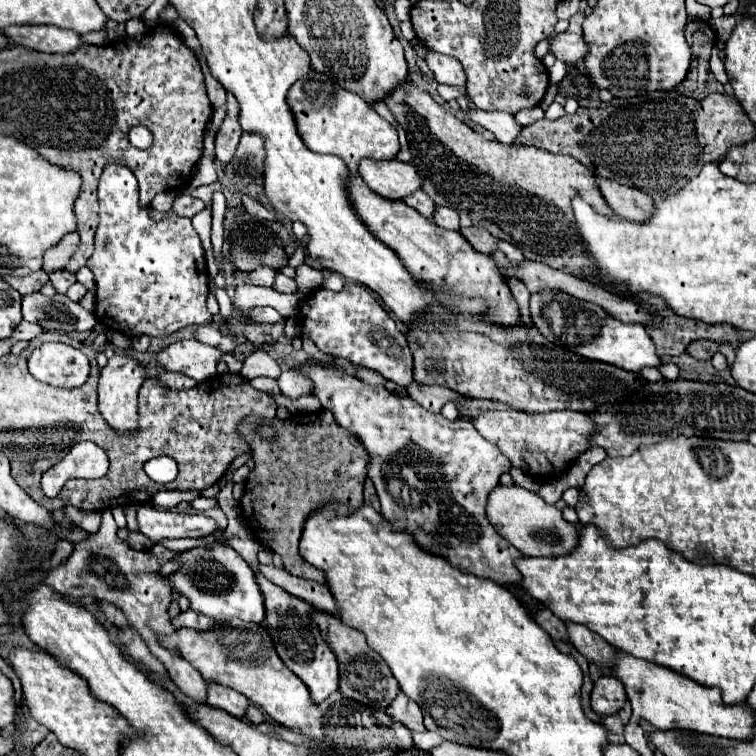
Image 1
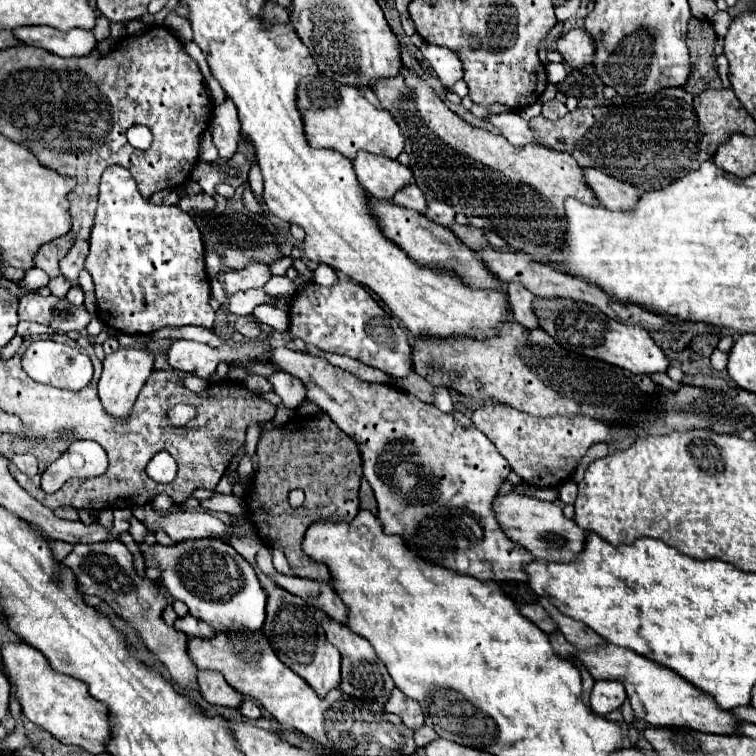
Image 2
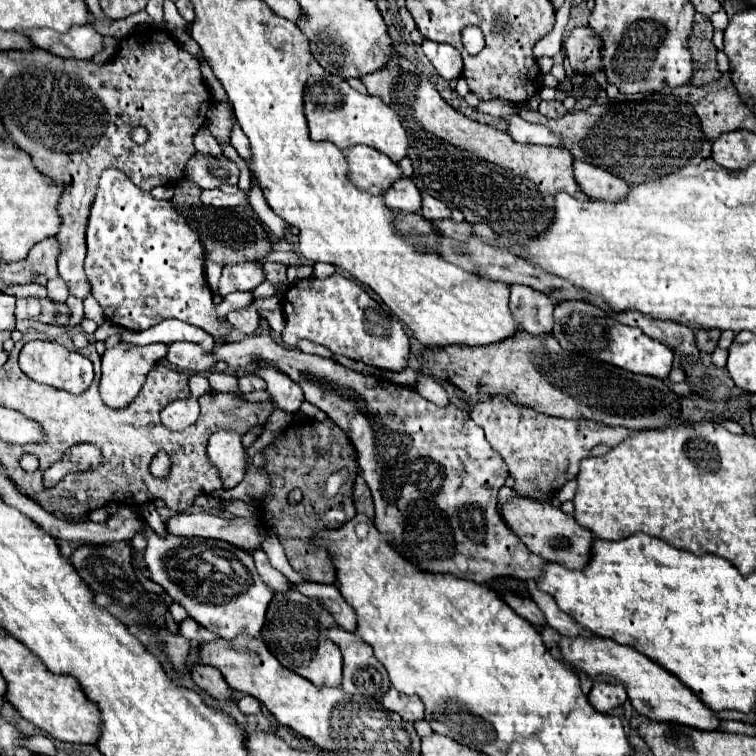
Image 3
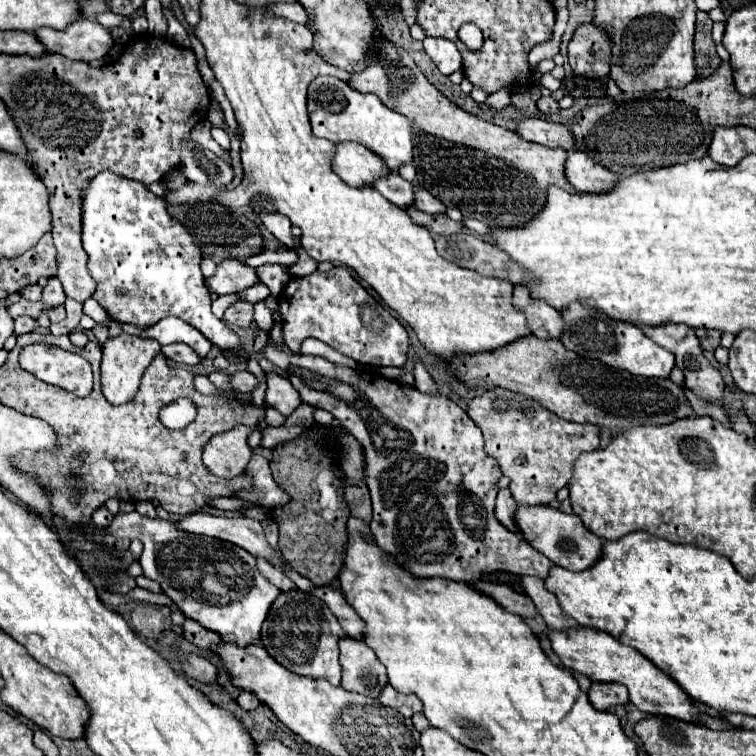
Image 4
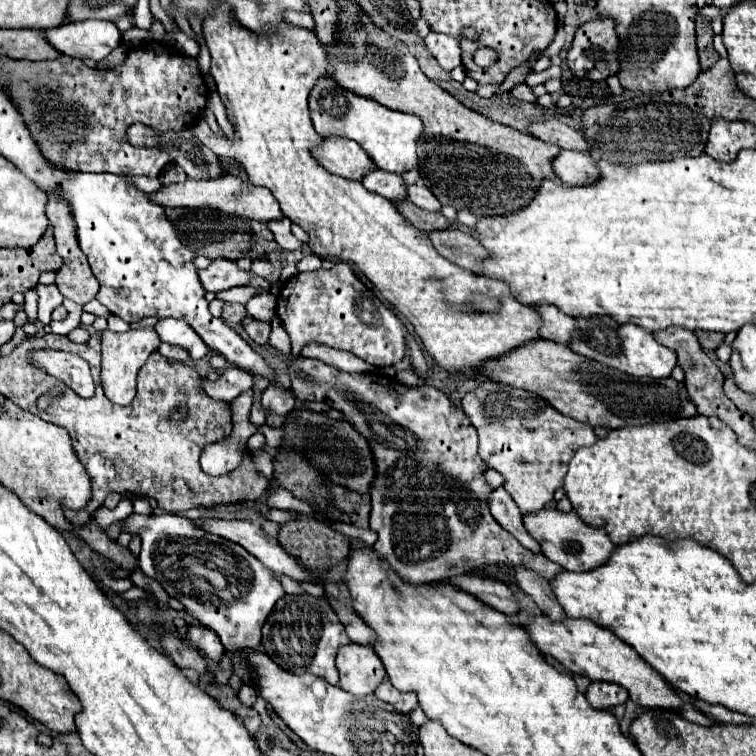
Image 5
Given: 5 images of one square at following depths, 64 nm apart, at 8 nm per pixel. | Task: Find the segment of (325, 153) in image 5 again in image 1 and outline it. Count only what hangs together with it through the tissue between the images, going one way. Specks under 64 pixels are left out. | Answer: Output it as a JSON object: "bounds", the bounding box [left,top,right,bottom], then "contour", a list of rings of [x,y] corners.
{"bounds":[358,158,422,200],"contour":[[[364,158],[360,160],[358,174],[372,192],[390,200],[400,200],[418,190],[422,184],[416,168],[400,160]]]}

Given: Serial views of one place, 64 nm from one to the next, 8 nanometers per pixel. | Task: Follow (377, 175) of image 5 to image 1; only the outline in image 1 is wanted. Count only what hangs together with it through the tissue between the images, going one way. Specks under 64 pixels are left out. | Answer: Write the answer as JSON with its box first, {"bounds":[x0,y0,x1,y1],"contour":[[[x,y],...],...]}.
{"bounds":[402,190,436,218],"contour":[[[422,190],[412,192],[412,194],[406,196],[402,202],[408,204],[408,206],[412,206],[412,208],[416,208],[416,210],[418,210],[422,216],[426,216],[426,218],[432,218],[432,212],[434,212],[434,208],[436,208],[436,204],[434,204]]]}

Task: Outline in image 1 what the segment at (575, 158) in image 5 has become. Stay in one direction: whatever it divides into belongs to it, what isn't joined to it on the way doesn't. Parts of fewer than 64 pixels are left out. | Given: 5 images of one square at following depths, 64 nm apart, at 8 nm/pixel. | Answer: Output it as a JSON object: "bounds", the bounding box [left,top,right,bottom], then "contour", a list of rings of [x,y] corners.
{"bounds":[596,176,652,222],"contour":[[[596,176],[596,184],[614,214],[618,214],[626,220],[638,220],[638,222],[642,222],[650,216],[652,198],[646,192],[642,192],[638,188],[622,186],[622,184],[602,178],[602,176]]]}

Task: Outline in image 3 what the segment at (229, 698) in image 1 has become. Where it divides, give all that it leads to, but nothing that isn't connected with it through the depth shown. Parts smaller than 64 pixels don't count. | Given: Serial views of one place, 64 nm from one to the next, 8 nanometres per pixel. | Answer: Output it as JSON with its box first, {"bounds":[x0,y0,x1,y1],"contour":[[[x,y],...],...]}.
{"bounds":[188,662,232,700],"contour":[[[198,662],[198,664],[190,666],[188,672],[190,672],[192,680],[194,680],[202,690],[206,690],[208,694],[212,694],[214,698],[220,698],[220,700],[222,700],[222,698],[230,698],[230,696],[232,696],[232,694],[230,694],[230,688],[228,688],[228,684],[226,684],[226,680],[224,680],[224,676],[220,674],[218,668]]]}

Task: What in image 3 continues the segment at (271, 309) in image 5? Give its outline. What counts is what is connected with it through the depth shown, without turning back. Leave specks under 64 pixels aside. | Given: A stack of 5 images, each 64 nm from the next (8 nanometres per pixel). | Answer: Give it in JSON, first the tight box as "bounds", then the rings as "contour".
{"bounds":[166,318,548,584],"contour":[[[260,318],[259,324],[261,334],[248,336],[248,338],[242,340],[242,342],[218,344],[218,346],[216,346],[216,354],[214,354],[214,352],[204,352],[198,344],[192,344],[192,342],[174,342],[174,344],[168,346],[166,358],[168,358],[170,364],[174,364],[176,368],[186,370],[186,372],[206,372],[206,370],[210,370],[218,360],[224,360],[224,362],[226,362],[228,366],[232,366],[232,368],[242,368],[242,366],[246,366],[246,364],[250,364],[250,362],[264,360],[264,362],[268,362],[270,366],[274,366],[276,370],[280,370],[280,372],[284,372],[286,376],[290,376],[296,384],[300,384],[300,388],[304,390],[304,400],[310,402],[310,404],[314,404],[314,406],[318,406],[320,410],[324,410],[324,412],[328,414],[328,418],[334,420],[334,422],[348,434],[350,442],[354,444],[354,448],[356,448],[356,452],[358,452],[358,466],[360,466],[362,476],[364,476],[364,480],[366,480],[366,484],[368,484],[368,488],[370,488],[370,492],[372,492],[372,498],[374,498],[374,508],[376,508],[374,526],[376,526],[382,534],[390,536],[392,548],[394,548],[396,552],[400,552],[408,562],[412,562],[414,566],[418,566],[422,572],[452,574],[452,576],[456,576],[456,578],[472,580],[472,582],[478,582],[478,584],[482,584],[482,582],[486,582],[486,580],[490,580],[490,578],[494,578],[494,576],[512,576],[512,578],[520,578],[520,580],[530,580],[530,578],[534,578],[534,580],[536,580],[538,576],[544,574],[544,566],[546,566],[548,562],[546,562],[544,558],[536,556],[534,552],[530,552],[528,546],[524,546],[524,542],[522,542],[522,540],[504,524],[504,520],[502,520],[500,514],[498,514],[496,496],[498,496],[498,490],[502,488],[504,480],[508,478],[508,468],[506,468],[504,460],[502,460],[496,452],[492,452],[488,440],[484,438],[484,432],[474,424],[474,420],[470,418],[468,412],[456,408],[454,404],[436,406],[436,404],[432,404],[430,400],[422,398],[416,390],[412,390],[412,388],[408,388],[408,386],[390,384],[388,380],[380,378],[380,376],[358,374],[358,372],[354,372],[354,370],[350,370],[350,368],[346,368],[346,366],[342,366],[342,364],[338,364],[338,362],[334,362],[334,360],[330,360],[330,358],[322,358],[322,356],[314,356],[314,354],[304,354],[304,352],[300,352],[298,348],[280,346],[280,344],[276,344],[276,342],[270,338],[270,326],[268,326],[268,322],[266,322],[265,319]]]}

